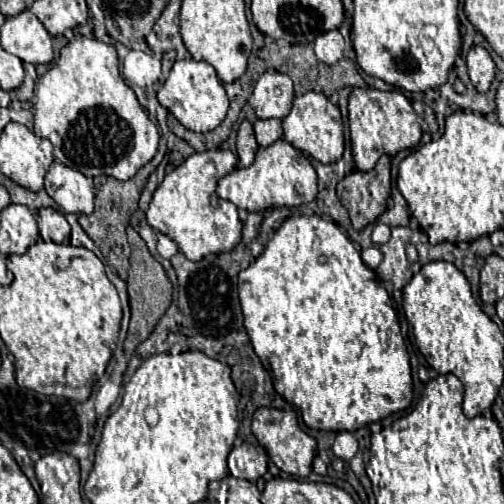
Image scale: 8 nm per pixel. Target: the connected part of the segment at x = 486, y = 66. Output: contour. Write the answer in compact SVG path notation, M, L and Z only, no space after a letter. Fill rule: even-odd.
M472 46L468 52L468 58L466 58L466 64L468 64L468 76L474 84L474 88L478 92L488 92L488 88L494 80L494 74L496 74L496 66L494 66L488 50L482 46Z

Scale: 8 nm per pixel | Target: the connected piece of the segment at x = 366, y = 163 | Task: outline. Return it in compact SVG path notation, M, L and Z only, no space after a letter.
M354 88L348 98L348 126L350 142L356 168L368 172L374 168L382 154L394 156L400 150L414 148L420 138L420 122L410 100L400 90L376 90L376 88Z

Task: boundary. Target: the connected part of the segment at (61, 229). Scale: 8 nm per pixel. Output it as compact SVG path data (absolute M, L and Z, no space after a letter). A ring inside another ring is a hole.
M54 208L38 210L38 230L46 242L68 242L70 224L66 222L64 214Z

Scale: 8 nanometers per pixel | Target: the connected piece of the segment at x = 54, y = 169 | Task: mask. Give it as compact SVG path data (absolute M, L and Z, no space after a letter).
M54 162L46 174L44 188L50 198L56 200L56 204L66 212L66 214L92 214L94 212L94 184L92 178L84 176L78 170L72 170L60 162Z

